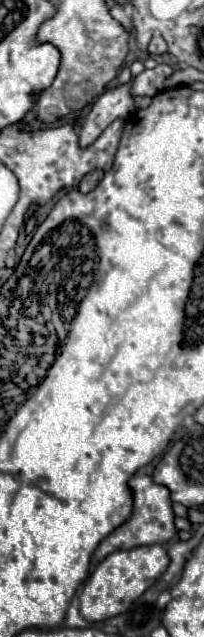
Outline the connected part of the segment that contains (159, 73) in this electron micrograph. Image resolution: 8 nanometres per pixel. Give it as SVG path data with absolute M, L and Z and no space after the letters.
M159 64L153 70L143 70L137 78L133 78L131 92L133 96L149 96L153 98L157 92L165 88L165 80L173 74L173 68L167 64Z

